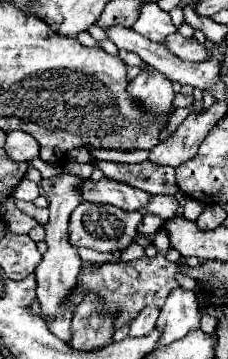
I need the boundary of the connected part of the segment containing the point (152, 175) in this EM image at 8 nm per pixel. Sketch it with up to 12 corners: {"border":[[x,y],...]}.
{"border":[[98,162],[106,178],[148,194],[176,194],[174,168]]}

